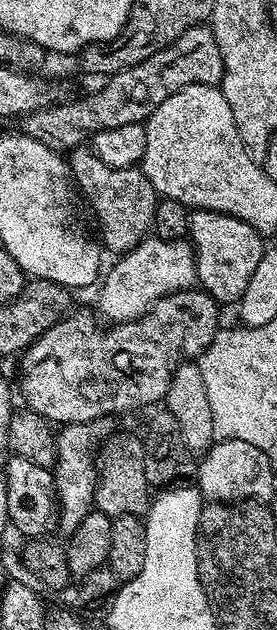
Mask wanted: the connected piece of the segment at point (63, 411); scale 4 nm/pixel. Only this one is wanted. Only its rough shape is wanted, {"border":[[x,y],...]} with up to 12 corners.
{"border":[[167,295],[95,327],[72,310],[22,352],[24,404],[52,425],[162,404],[220,304]]}

